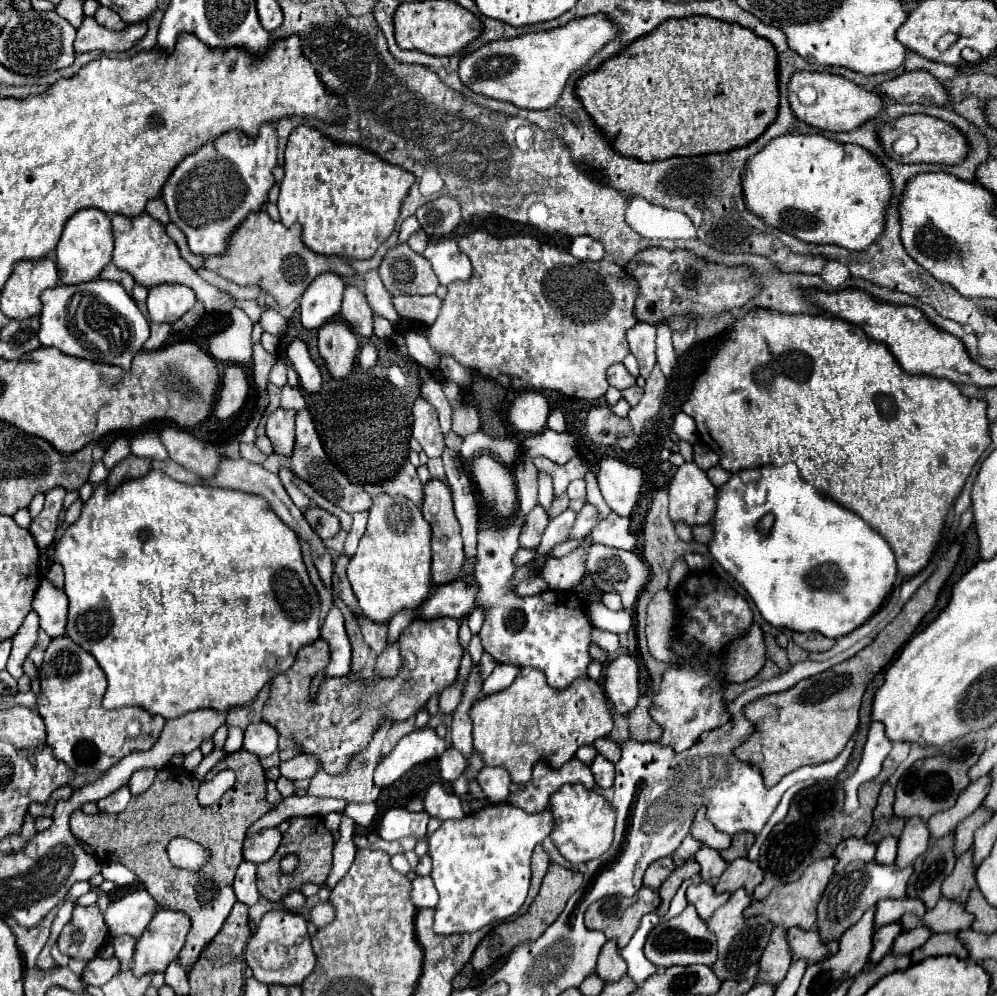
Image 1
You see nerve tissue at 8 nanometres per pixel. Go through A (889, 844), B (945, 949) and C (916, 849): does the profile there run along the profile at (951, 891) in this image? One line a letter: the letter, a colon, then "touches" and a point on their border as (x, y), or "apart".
A: apart
B: apart
C: apart

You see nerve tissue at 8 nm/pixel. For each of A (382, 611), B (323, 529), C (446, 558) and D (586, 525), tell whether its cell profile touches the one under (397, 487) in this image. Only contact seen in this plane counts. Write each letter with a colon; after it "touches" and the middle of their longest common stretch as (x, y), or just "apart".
A: touches (403, 496)
B: apart
C: touches (423, 495)
D: apart

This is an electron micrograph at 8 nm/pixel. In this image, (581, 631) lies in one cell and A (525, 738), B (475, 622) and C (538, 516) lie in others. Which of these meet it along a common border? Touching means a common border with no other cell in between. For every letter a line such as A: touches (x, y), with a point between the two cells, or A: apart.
A: touches (546, 680)
B: touches (485, 616)
C: touches (520, 534)

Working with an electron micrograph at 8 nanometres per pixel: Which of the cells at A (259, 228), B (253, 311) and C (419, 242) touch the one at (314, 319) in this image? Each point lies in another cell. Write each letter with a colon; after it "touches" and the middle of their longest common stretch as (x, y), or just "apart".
A: touches (319, 275)
B: apart
C: apart

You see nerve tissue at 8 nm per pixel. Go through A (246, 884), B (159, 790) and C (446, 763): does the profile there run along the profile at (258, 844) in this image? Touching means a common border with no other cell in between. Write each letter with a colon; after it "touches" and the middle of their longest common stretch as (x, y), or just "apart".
A: touches (251, 862)
B: touches (242, 850)
C: apart

